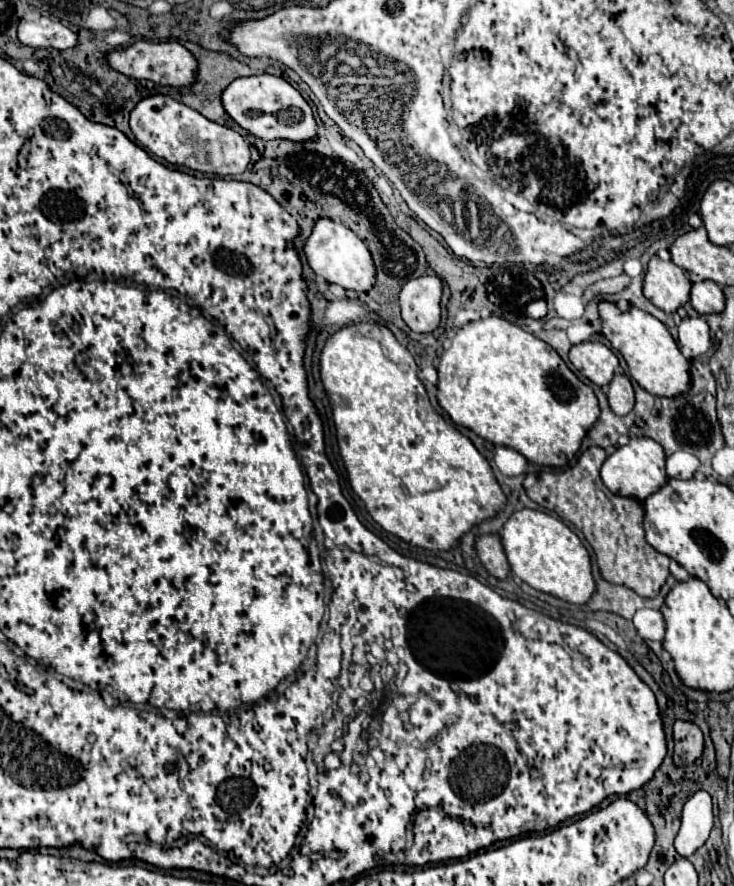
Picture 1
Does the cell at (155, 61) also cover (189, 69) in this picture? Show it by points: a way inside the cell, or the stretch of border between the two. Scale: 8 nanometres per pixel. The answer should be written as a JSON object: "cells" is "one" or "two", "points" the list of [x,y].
{"cells":"one","points":[[161,57]]}

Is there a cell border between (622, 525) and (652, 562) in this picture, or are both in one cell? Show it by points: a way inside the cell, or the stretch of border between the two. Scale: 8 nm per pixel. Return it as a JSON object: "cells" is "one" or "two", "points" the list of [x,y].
{"cells":"one","points":[[638,541]]}

